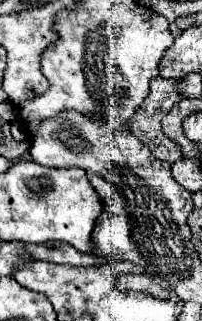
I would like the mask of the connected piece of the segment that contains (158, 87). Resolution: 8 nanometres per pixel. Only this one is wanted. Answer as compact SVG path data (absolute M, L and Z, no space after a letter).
M152 78L150 94L136 112L136 122L130 126L132 134L136 134L136 138L150 148L154 158L170 164L182 158L182 146L162 132L160 122L168 114L168 110L180 100L182 96L176 88L174 78Z

